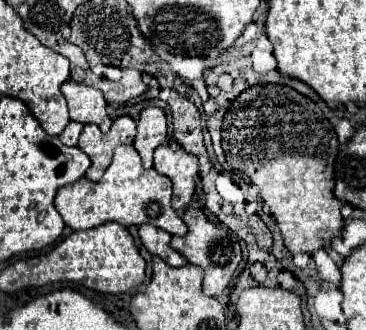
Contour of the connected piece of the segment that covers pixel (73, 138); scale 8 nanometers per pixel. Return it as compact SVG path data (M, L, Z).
M70 122L58 138L60 138L66 146L76 146L78 136L80 136L80 132L82 132L82 128L84 128L84 124L80 124L80 122Z

